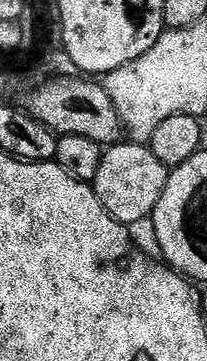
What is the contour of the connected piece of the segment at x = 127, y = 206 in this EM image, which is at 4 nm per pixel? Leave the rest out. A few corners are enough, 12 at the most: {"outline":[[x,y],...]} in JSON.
{"outline":[[150,146],[104,150],[93,184],[121,224],[154,216],[169,169]]}

